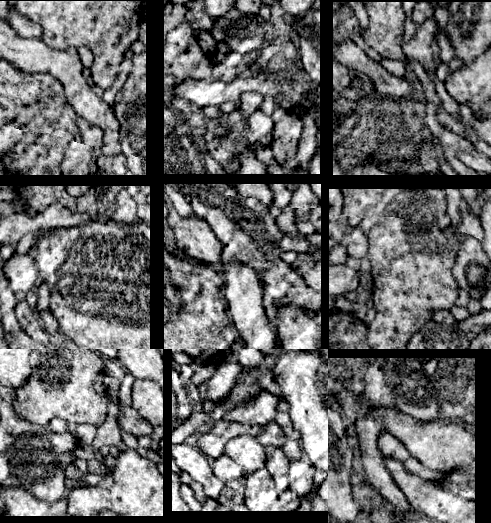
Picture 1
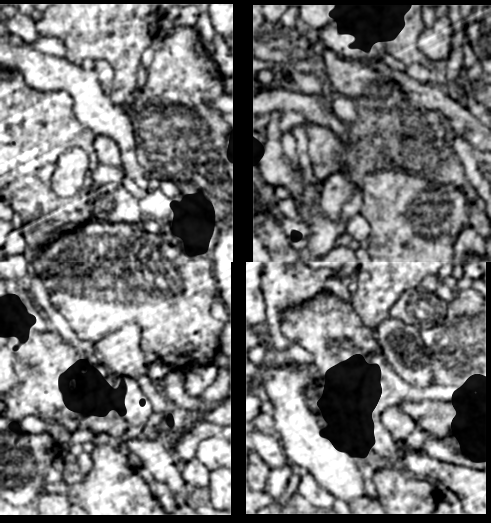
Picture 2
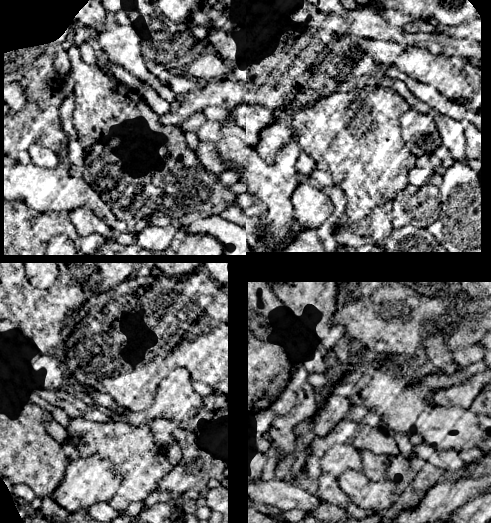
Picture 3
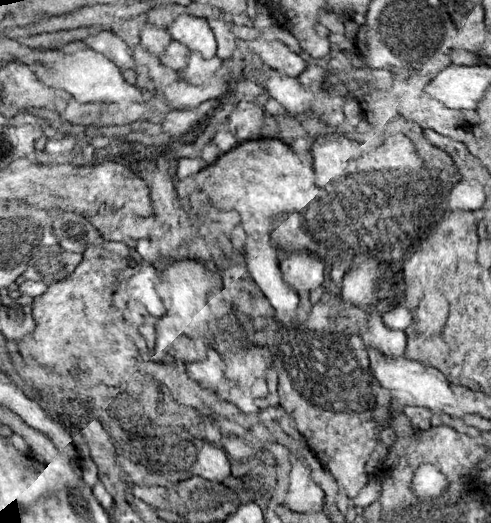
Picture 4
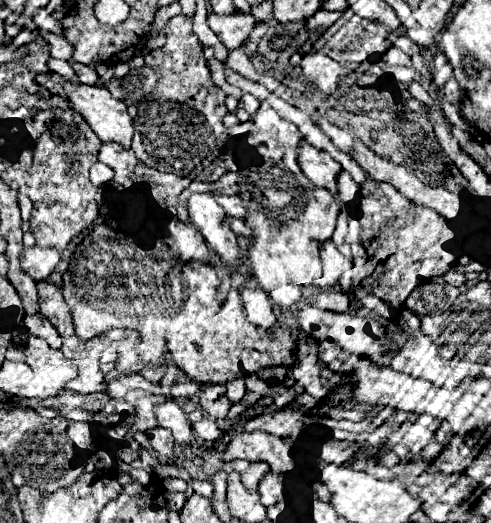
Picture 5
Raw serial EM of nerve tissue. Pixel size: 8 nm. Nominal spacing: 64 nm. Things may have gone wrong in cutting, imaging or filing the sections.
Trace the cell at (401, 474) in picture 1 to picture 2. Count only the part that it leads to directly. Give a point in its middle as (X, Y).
(478, 491)

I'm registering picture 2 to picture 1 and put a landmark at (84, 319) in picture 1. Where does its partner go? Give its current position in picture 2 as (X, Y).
(78, 303)

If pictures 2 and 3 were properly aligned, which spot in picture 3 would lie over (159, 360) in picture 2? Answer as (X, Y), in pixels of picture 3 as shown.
(220, 391)

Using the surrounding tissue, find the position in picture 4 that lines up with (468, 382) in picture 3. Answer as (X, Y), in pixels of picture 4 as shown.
(66, 123)

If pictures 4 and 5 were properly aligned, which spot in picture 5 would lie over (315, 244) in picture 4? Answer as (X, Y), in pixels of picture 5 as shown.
(172, 257)

